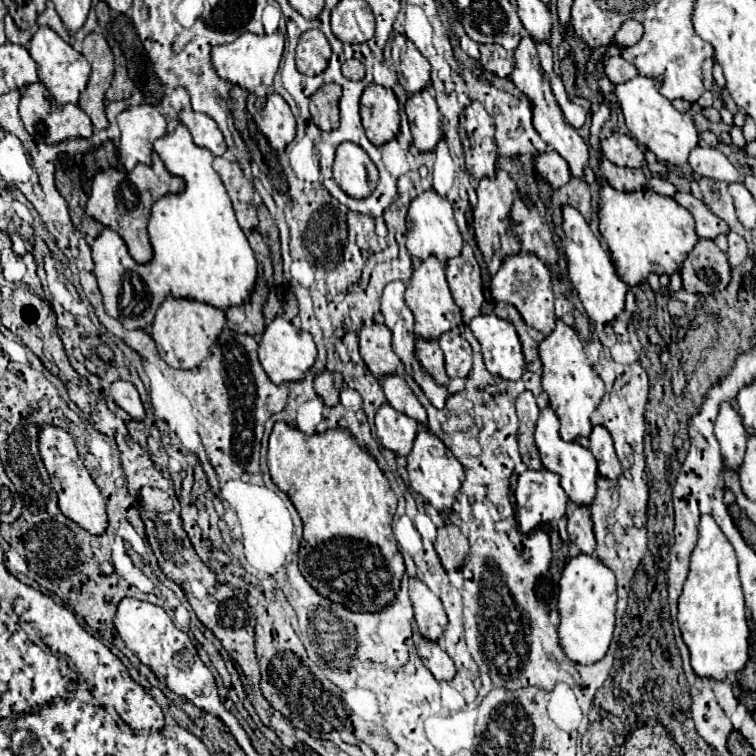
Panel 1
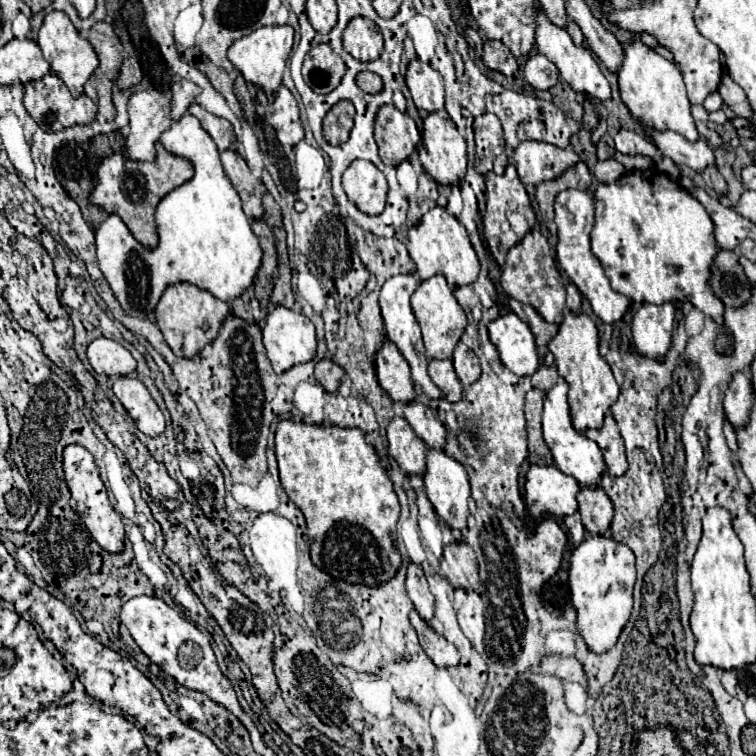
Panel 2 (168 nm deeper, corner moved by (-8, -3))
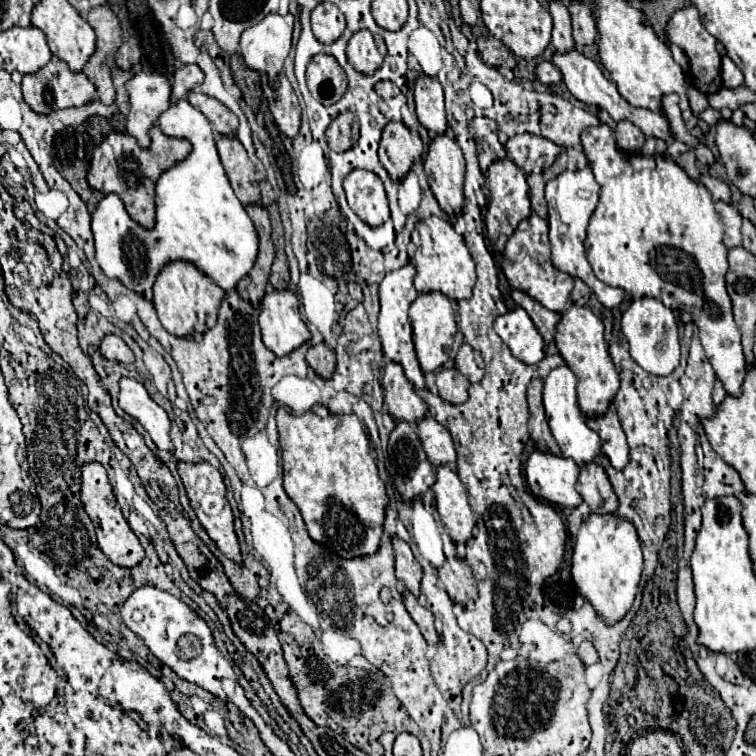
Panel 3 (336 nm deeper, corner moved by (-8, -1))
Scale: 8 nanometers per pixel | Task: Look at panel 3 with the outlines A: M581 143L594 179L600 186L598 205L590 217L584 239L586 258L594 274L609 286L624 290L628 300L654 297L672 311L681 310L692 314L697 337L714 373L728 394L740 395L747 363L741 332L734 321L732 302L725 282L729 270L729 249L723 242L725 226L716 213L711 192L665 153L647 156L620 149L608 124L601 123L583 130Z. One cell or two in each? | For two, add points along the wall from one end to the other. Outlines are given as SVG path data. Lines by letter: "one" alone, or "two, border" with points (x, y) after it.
A: one

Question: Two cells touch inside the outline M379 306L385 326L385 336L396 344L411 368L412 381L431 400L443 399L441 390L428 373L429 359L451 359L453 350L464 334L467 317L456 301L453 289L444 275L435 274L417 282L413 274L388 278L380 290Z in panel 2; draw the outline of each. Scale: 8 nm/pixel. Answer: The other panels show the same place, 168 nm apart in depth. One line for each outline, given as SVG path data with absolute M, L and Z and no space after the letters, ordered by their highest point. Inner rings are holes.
M399 274L388 278L380 290L379 306L381 316L385 326L385 336L396 344L398 350L404 356L406 362L411 368L412 381L423 391L431 400L443 399L441 390L432 382L428 373L429 359L425 355L425 346L423 344L422 331L420 324L416 321L414 311L411 306L411 296L414 294L416 287L419 286L413 274Z
M435 274L419 282L419 286L411 296L411 306L416 321L420 324L427 359L451 359L454 347L465 332L467 317L456 301L453 289L446 281L445 276Z

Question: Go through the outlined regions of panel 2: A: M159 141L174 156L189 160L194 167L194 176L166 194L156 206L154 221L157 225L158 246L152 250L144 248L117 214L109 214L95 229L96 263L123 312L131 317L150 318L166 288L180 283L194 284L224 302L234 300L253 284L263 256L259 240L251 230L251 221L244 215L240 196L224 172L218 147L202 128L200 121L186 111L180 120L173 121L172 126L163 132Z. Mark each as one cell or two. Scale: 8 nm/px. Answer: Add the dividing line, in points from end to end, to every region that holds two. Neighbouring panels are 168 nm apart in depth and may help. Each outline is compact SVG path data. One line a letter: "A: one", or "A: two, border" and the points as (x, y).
A: one

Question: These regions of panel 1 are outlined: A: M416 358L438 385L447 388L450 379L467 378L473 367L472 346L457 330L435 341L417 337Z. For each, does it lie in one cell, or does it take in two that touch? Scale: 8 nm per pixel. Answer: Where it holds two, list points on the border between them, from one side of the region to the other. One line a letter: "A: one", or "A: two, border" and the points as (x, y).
A: two, border (437, 340), (443, 353), (445, 372), (450, 378)

